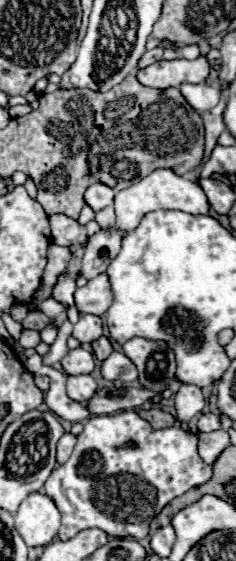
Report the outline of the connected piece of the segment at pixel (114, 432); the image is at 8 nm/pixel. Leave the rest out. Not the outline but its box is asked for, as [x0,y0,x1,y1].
[44,411,212,541]

